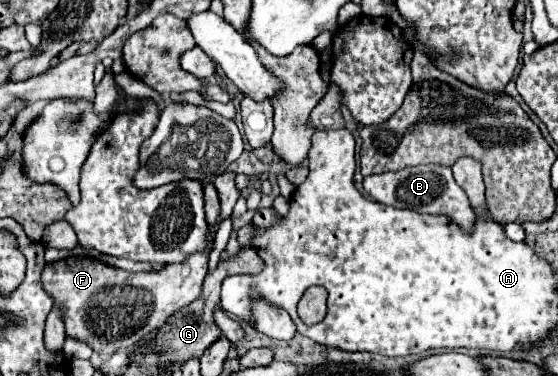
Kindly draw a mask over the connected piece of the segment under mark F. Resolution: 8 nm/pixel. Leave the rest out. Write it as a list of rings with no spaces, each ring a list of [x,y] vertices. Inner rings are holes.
[[[194,252],[182,264],[170,264],[162,272],[132,274],[102,264],[94,258],[66,258],[46,264],[42,286],[60,306],[68,338],[86,342],[98,354],[114,354],[120,348],[138,344],[146,334],[154,332],[178,308],[202,296],[202,282],[208,274],[208,252]]]

